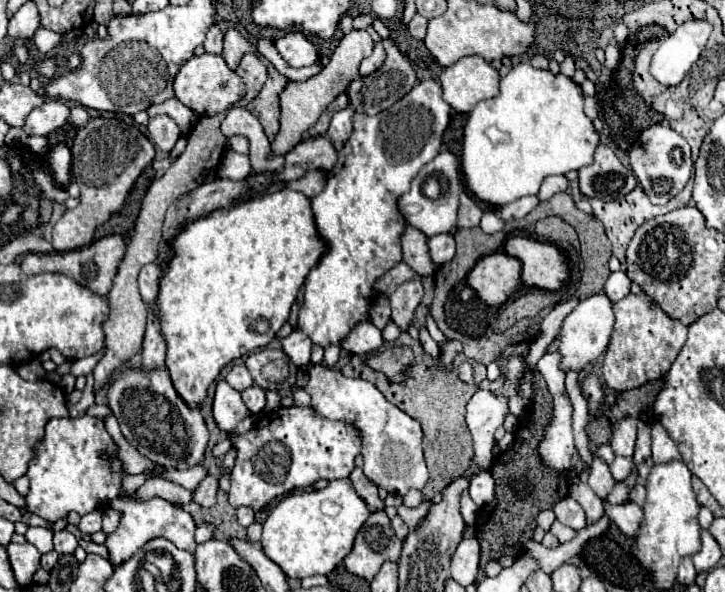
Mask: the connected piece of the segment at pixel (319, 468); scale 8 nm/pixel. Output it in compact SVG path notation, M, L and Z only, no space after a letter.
M278 407L260 417L260 421L246 435L230 435L232 445L238 451L236 465L232 469L232 487L228 491L232 507L252 507L260 511L272 499L282 497L294 489L308 487L316 479L348 477L354 469L354 457L360 453L360 431L354 425L332 421L318 415L312 407Z

